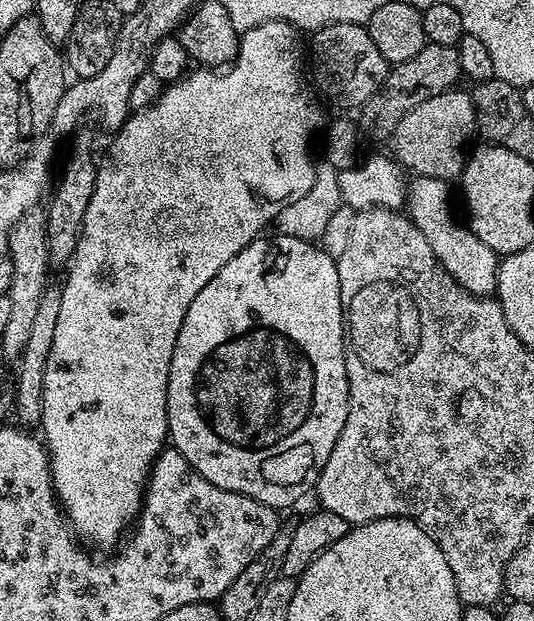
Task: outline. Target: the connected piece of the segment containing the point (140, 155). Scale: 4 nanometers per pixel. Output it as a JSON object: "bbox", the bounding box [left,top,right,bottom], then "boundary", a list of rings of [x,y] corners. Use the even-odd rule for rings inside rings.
{"bbox":[41,21,325,551],"boundary":[[[266,21],[246,30],[239,39],[239,54],[229,67],[222,71],[211,67],[196,68],[196,73],[188,72],[179,80],[170,82],[149,107],[134,110],[127,122],[112,136],[115,138],[107,149],[107,162],[99,165],[93,199],[89,199],[89,207],[85,207],[77,251],[71,256],[66,270],[67,282],[61,285],[61,312],[57,314],[57,327],[53,331],[53,347],[49,347],[49,363],[45,363],[45,411],[41,426],[41,437],[51,459],[51,482],[55,495],[76,538],[82,539],[88,546],[104,545],[107,551],[114,550],[134,526],[142,510],[151,467],[169,441],[169,367],[181,323],[185,323],[185,311],[189,311],[189,303],[197,299],[197,291],[201,291],[201,287],[205,287],[205,283],[209,283],[209,279],[213,279],[213,275],[217,275],[217,271],[221,271],[221,267],[225,267],[233,255],[240,253],[250,241],[260,240],[262,233],[259,232],[266,225],[270,226],[292,199],[305,195],[305,191],[315,182],[317,165],[314,160],[311,162],[311,136],[319,128],[319,132],[324,128],[325,120],[323,109],[319,106],[320,98],[313,92],[308,74],[307,77],[303,74],[305,41],[299,37],[302,37],[300,30],[288,21]]]}

